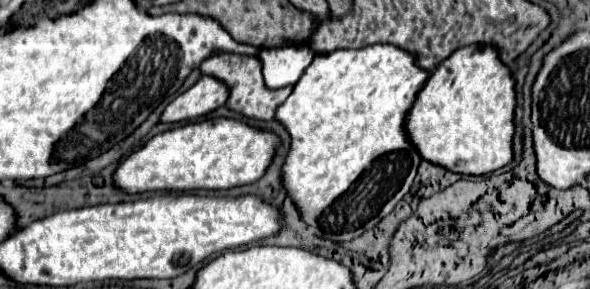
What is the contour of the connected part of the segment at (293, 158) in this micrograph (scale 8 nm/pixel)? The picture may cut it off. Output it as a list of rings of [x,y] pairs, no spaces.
[[[371,45],[371,47],[363,47],[363,49],[343,49],[343,51],[333,51],[329,55],[315,55],[313,63],[305,69],[301,79],[293,87],[291,95],[285,99],[283,105],[277,107],[275,119],[291,135],[291,147],[289,147],[289,153],[287,153],[283,165],[281,165],[281,181],[285,185],[289,199],[297,207],[301,221],[307,225],[307,229],[315,237],[329,239],[335,243],[351,241],[351,239],[363,235],[367,229],[373,229],[383,217],[387,217],[395,209],[395,205],[403,199],[403,195],[409,191],[409,187],[417,175],[417,167],[421,163],[421,157],[419,157],[417,149],[413,149],[413,145],[409,145],[409,141],[405,137],[403,121],[405,121],[405,113],[411,109],[411,105],[413,105],[423,81],[427,81],[427,77],[429,77],[429,73],[415,65],[415,59],[411,57],[411,53],[403,53],[395,45]]]

